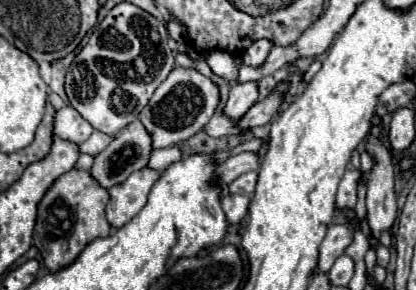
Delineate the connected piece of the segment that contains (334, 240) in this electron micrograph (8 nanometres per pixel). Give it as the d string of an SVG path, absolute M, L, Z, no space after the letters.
M359 220L329 226L327 236L325 236L325 240L321 242L319 262L317 262L317 268L315 268L313 274L317 274L317 272L329 272L329 268L333 266L333 262L335 262L335 260L345 252L345 248L351 244L353 232L355 232L357 226L359 226Z

